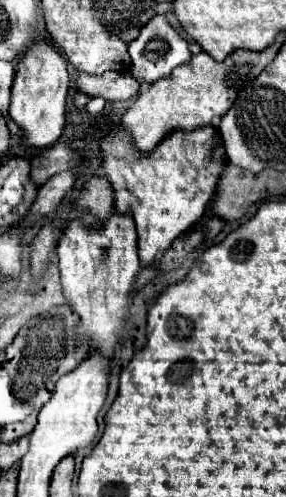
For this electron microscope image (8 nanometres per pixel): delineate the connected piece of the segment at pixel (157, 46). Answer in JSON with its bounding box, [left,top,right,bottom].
[131,16,191,82]

